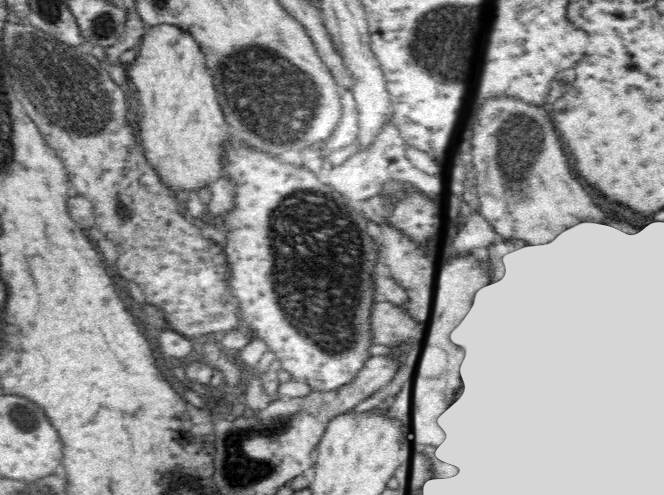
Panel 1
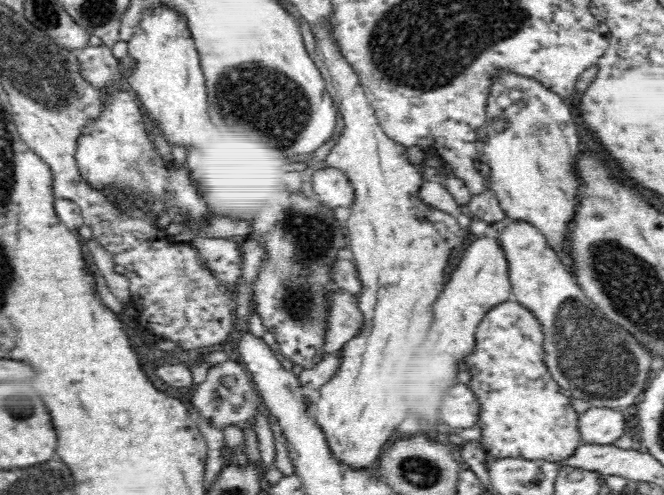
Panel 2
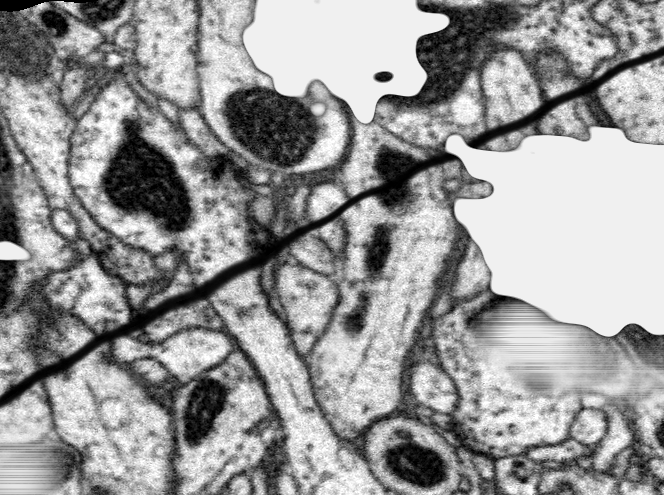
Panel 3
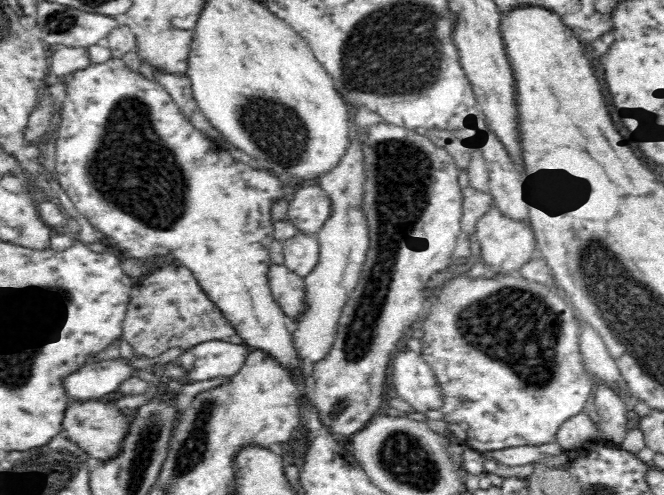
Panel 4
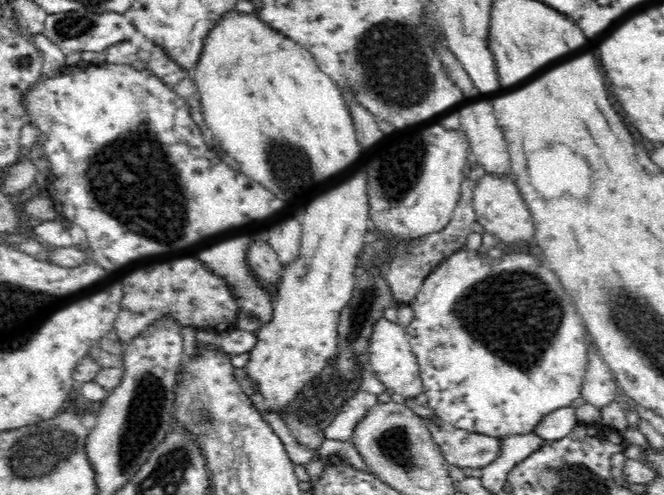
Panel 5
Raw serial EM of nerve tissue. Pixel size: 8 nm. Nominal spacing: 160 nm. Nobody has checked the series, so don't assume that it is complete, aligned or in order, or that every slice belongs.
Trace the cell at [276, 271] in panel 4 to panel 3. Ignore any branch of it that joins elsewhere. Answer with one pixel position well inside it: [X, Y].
[307, 296]

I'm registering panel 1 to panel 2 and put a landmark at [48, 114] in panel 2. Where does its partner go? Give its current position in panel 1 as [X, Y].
[55, 115]

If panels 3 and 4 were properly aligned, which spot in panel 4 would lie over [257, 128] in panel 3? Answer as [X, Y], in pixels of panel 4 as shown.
[254, 122]

